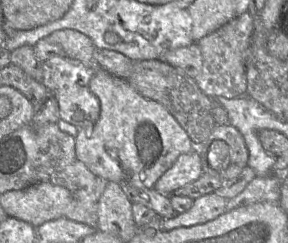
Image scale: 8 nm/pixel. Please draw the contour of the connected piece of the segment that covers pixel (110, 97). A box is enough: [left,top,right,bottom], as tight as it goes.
[45,30,195,188]

